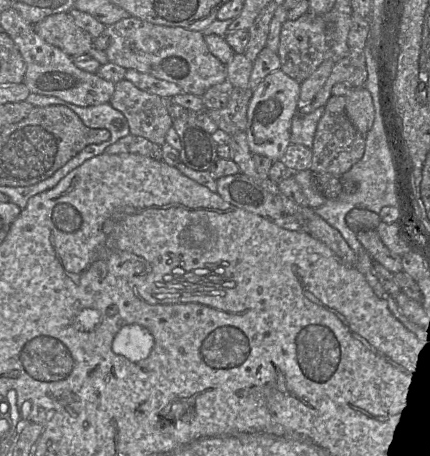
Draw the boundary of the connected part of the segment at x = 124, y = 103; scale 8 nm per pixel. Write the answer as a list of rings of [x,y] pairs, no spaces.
[[[124,78],[115,84],[109,104],[125,116],[130,134],[144,137],[159,146],[165,143],[174,119],[160,96],[141,90]]]

